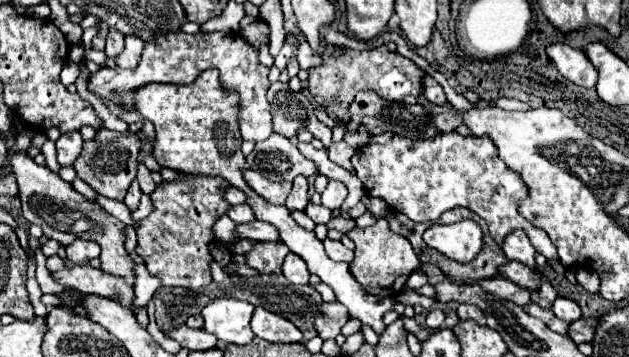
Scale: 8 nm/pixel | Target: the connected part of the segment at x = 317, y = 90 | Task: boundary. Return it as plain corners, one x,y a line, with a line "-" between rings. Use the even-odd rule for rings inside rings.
329,46
323,54
323,64
319,68
309,70
309,90
313,96
321,96
327,114
333,114
337,122
347,122
347,106
355,98
359,90
373,90
385,100
401,102
405,96
419,96
423,92
423,76
421,70
413,60
401,56
399,52
389,52
387,46
379,46
373,50
357,52
347,50
341,56
331,56
333,46

